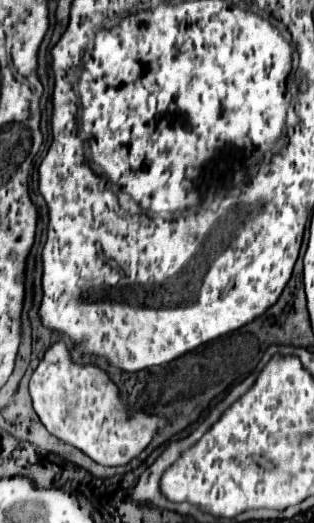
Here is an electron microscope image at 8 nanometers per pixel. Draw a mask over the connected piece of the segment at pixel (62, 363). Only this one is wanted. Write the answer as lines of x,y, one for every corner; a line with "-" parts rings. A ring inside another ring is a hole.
55,342
45,352
43,360
39,362
37,370
31,376
29,392
33,398
33,408
35,408
37,416
41,418
43,426
53,436
63,440
65,444
79,448
91,460
95,460
97,464
103,464
103,466
125,466
125,464
129,464
151,444
155,434
159,430
163,430
167,424
167,420
161,416
151,416
145,412
131,412
129,404
123,402
121,392
119,392
117,384
109,378
109,374
105,370
93,366
93,364
75,364
71,360
71,350
67,348
65,342

